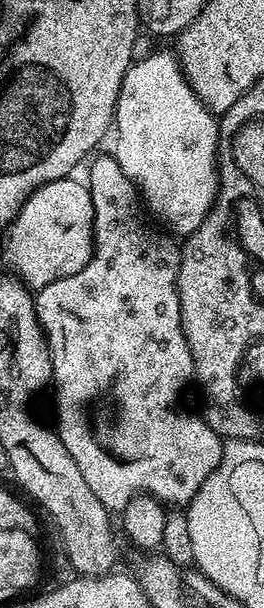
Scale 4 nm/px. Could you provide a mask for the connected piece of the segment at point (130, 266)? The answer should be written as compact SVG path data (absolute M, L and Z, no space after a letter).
M114 155L98 157L96 156L90 162L90 165L92 164L91 174L85 177L93 199L95 253L89 259L89 263L85 263L85 267L81 271L77 271L77 275L57 279L34 294L35 310L43 325L43 332L47 334L47 346L51 352L51 375L53 386L55 385L55 401L59 404L57 432L61 443L65 443L65 451L69 451L69 455L73 455L73 463L77 463L77 468L85 478L85 483L89 483L93 495L97 495L97 499L101 499L101 503L109 511L122 511L134 497L140 495L155 497L167 507L186 507L191 504L193 495L197 495L201 483L205 483L205 479L209 479L209 475L215 470L217 463L221 463L225 441L220 437L219 432L208 423L202 412L194 413L193 410L183 406L183 392L187 389L187 380L189 382L192 380L195 361L191 358L181 323L181 294L179 292L181 249L178 244L175 246L166 237L166 235L168 236L166 232L158 233L143 218L145 209L141 204L140 194L129 179L129 175L125 175L125 171L121 171L121 163L117 163Z

